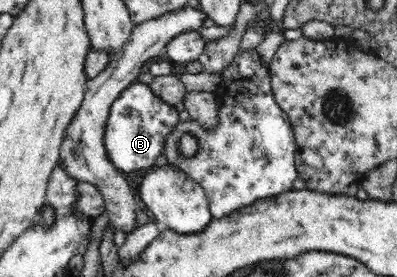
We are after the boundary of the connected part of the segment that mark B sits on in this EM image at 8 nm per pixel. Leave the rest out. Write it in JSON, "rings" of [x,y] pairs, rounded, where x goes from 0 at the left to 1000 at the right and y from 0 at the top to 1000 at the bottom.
{"rings":[[[343,285],[287,361],[262,458],[262,523],[272,574],[302,621],[385,606],[393,574],[413,549],[423,484],[451,440],[448,401],[403,357],[378,307]]]}

